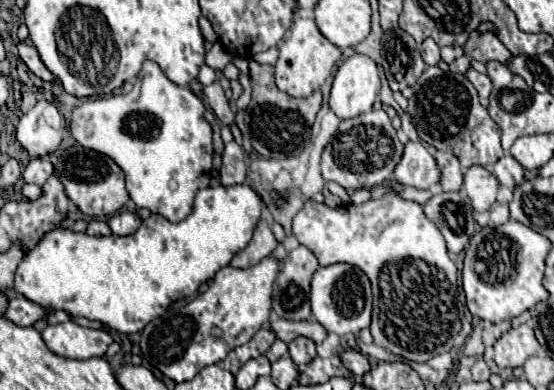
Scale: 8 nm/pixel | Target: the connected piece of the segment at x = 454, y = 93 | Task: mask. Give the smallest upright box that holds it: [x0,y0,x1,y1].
[412,67,504,167]

